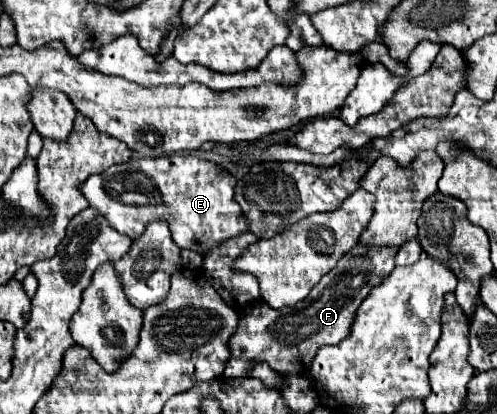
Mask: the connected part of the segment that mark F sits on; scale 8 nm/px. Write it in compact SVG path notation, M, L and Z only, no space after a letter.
M358 243L336 263L328 275L320 279L320 283L302 303L282 309L266 307L266 303L254 303L248 311L240 311L238 329L228 341L230 359L222 375L238 379L248 377L254 363L262 361L280 375L306 373L320 347L336 345L346 339L346 335L350 335L356 309L370 291L366 289L366 277L370 279L368 285L378 285L388 275L388 271L394 269L396 253L398 247L364 247Z

